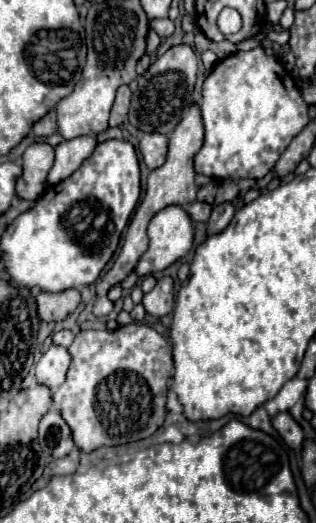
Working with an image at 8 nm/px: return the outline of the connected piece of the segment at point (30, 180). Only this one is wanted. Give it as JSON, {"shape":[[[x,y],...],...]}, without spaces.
{"shape":[[[34,143],[24,151],[24,173],[16,183],[20,199],[38,199],[44,191],[44,181],[54,165],[54,149],[48,143]]]}

